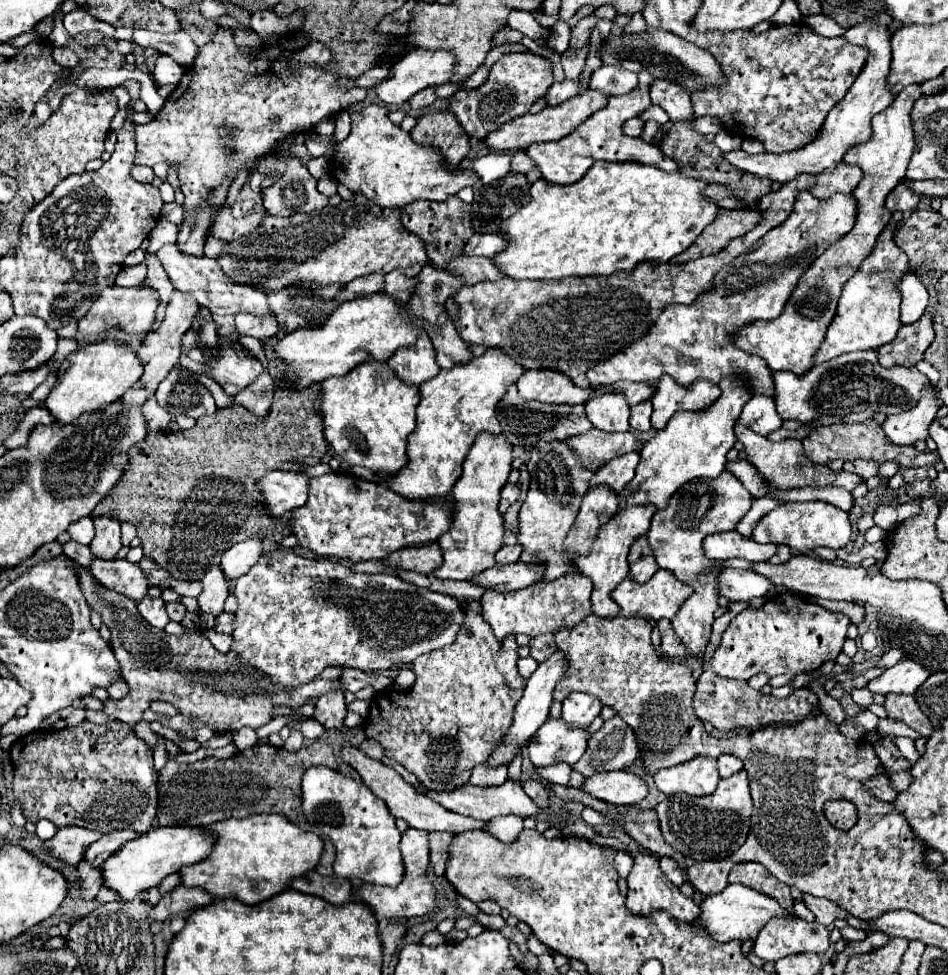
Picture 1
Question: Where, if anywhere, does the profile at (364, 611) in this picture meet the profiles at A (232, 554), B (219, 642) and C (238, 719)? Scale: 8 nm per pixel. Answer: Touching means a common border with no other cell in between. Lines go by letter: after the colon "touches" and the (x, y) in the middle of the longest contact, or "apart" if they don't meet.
A: touches (250, 567)
B: touches (232, 642)
C: touches (295, 686)

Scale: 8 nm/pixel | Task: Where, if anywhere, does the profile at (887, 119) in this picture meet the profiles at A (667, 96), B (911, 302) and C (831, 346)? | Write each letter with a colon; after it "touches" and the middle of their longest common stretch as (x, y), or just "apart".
A: apart
B: apart
C: touches (841, 293)

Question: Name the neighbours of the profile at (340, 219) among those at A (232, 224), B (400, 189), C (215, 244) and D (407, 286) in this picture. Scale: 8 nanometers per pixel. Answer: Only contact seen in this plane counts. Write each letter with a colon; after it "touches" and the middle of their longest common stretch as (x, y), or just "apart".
A: touches (251, 232)
B: touches (376, 201)
C: touches (223, 250)
D: touches (403, 271)

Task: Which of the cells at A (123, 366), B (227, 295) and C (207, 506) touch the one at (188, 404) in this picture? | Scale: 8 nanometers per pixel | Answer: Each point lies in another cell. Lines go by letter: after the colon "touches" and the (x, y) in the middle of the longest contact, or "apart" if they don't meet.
A: apart
B: apart
C: touches (207, 415)

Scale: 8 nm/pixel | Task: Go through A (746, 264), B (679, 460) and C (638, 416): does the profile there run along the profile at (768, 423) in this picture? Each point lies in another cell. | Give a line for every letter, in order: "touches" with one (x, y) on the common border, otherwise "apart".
A: touches (764, 394)
B: touches (742, 408)
C: apart

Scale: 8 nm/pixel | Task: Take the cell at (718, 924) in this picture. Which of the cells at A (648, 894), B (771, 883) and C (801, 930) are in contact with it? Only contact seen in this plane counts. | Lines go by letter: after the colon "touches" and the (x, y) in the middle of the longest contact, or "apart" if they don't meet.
A: touches (697, 912)
B: touches (762, 894)
C: touches (768, 921)

